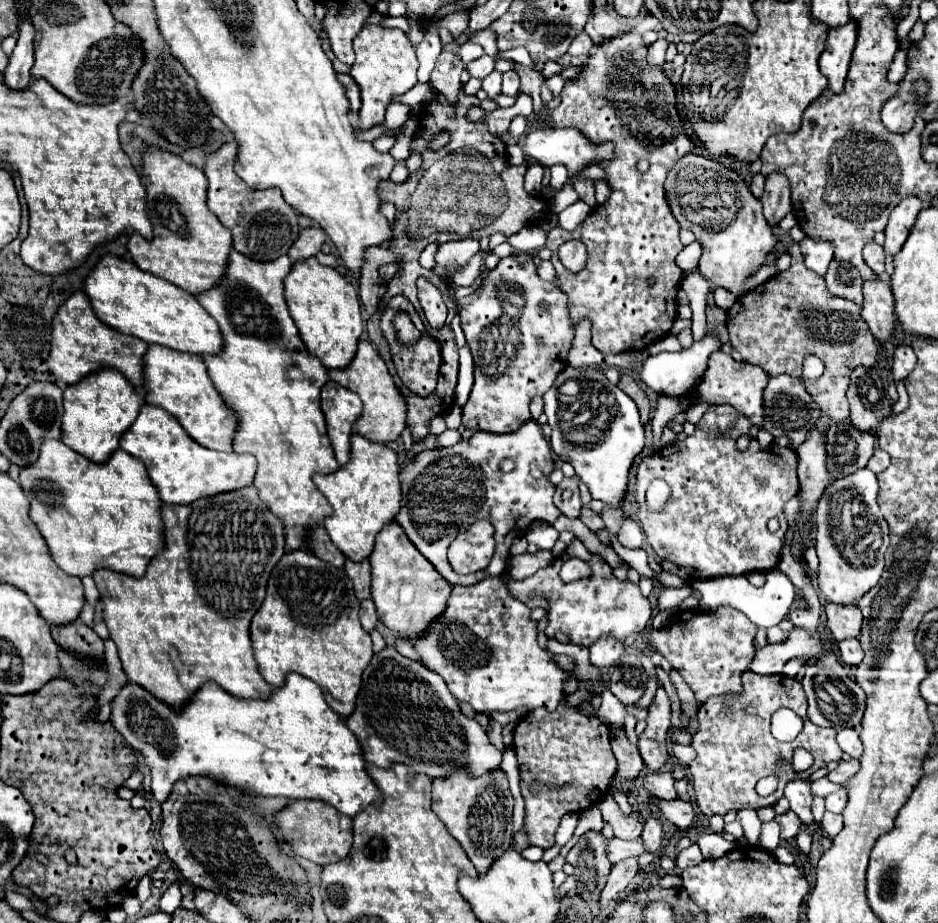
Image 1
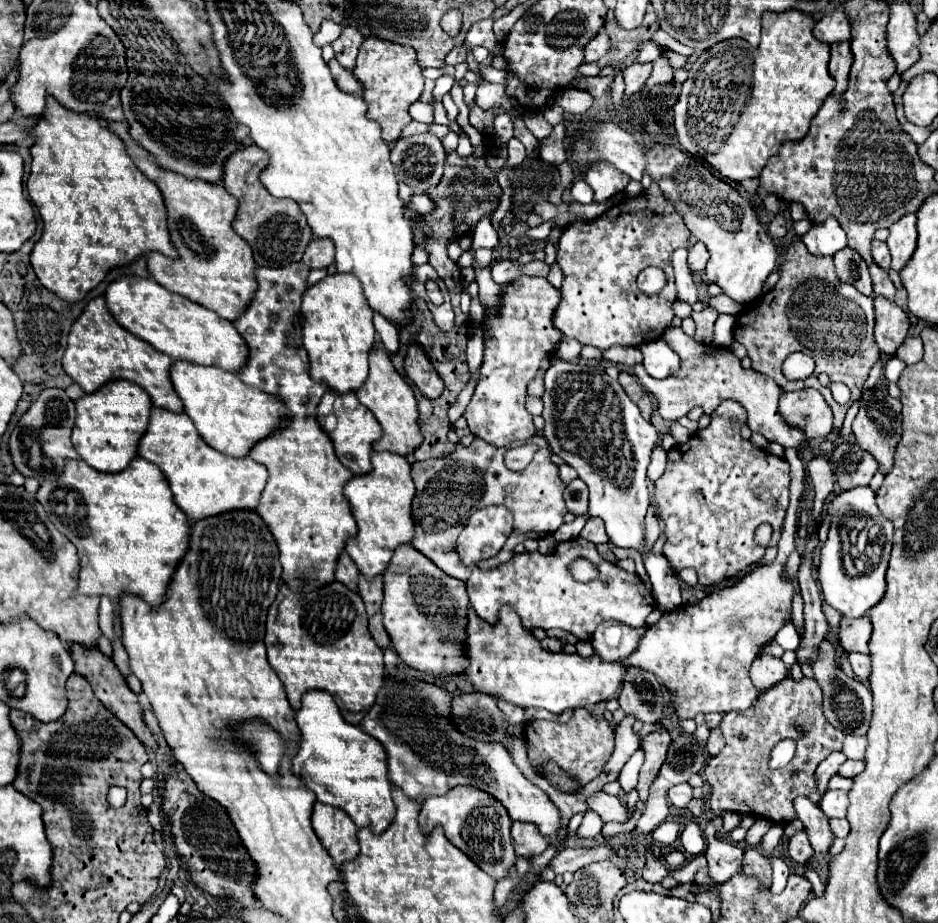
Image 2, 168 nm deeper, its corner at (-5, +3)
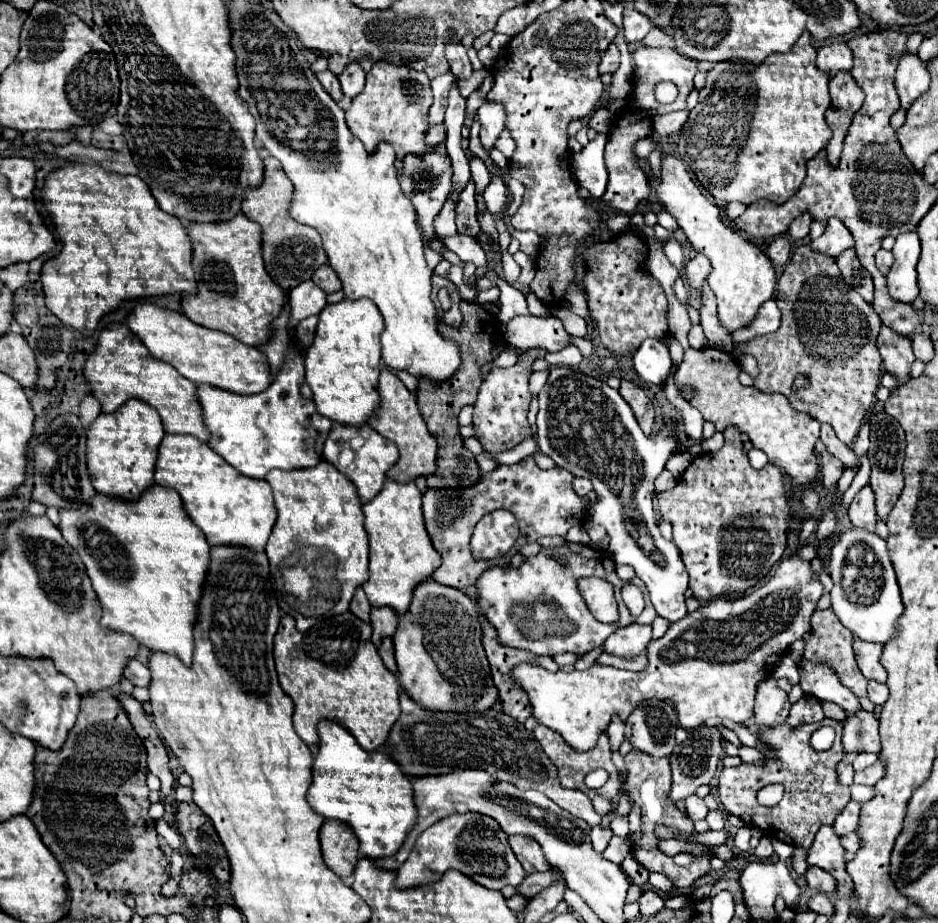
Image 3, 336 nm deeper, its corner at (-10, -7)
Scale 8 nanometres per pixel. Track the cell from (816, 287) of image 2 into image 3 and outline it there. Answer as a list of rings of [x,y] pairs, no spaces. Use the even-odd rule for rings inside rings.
[[[799,246],[785,266],[777,284],[777,306],[781,310],[781,326],[777,328],[777,332],[755,336],[745,344],[735,346],[735,350],[739,350],[741,354],[751,354],[759,362],[755,388],[761,392],[785,394],[795,410],[811,414],[819,422],[831,424],[837,438],[845,444],[851,444],[859,434],[863,418],[879,388],[881,356],[877,350],[877,334],[881,328],[881,318],[875,314],[871,304],[867,304],[853,288],[849,288],[841,280],[835,258],[815,252],[811,250],[811,246]],[[795,374],[807,374],[811,386],[805,390],[793,390],[791,382]]]

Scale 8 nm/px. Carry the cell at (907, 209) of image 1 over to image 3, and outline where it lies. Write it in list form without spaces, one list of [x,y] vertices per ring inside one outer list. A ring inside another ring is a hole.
[[[907,232],[897,236],[897,242],[891,250],[895,256],[895,264],[887,274],[887,288],[895,300],[905,304],[911,304],[919,296],[917,272],[915,272],[921,254],[919,242],[921,240],[917,232]]]

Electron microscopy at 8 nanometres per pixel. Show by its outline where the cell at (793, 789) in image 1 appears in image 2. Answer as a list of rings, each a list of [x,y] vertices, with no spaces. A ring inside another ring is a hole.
[[[796,798],[794,806],[798,812],[798,818],[806,826],[806,834],[808,834],[808,840],[810,840],[814,852],[828,854],[828,850],[834,842],[834,834],[830,830],[828,816],[816,804],[808,802],[808,798]]]

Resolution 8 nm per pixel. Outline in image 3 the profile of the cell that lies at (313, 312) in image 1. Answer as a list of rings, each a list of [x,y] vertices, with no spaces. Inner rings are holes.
[[[345,298],[337,304],[327,304],[321,310],[315,340],[305,354],[305,382],[313,390],[313,402],[321,416],[327,416],[341,424],[361,426],[377,408],[377,378],[381,372],[381,330],[381,312],[377,312],[373,300]]]

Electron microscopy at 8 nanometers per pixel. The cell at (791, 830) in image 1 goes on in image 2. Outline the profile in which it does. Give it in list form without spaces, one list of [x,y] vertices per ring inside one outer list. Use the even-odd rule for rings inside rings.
[[[798,832],[794,838],[788,840],[788,854],[798,864],[808,864],[814,858],[814,850],[808,842],[806,832]]]

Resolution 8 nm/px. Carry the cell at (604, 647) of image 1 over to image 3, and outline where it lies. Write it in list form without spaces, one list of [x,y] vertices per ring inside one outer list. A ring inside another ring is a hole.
[[[629,624],[625,628],[619,628],[613,632],[605,642],[603,642],[603,652],[631,660],[637,658],[645,646],[651,640],[651,626],[639,626],[639,624]]]

